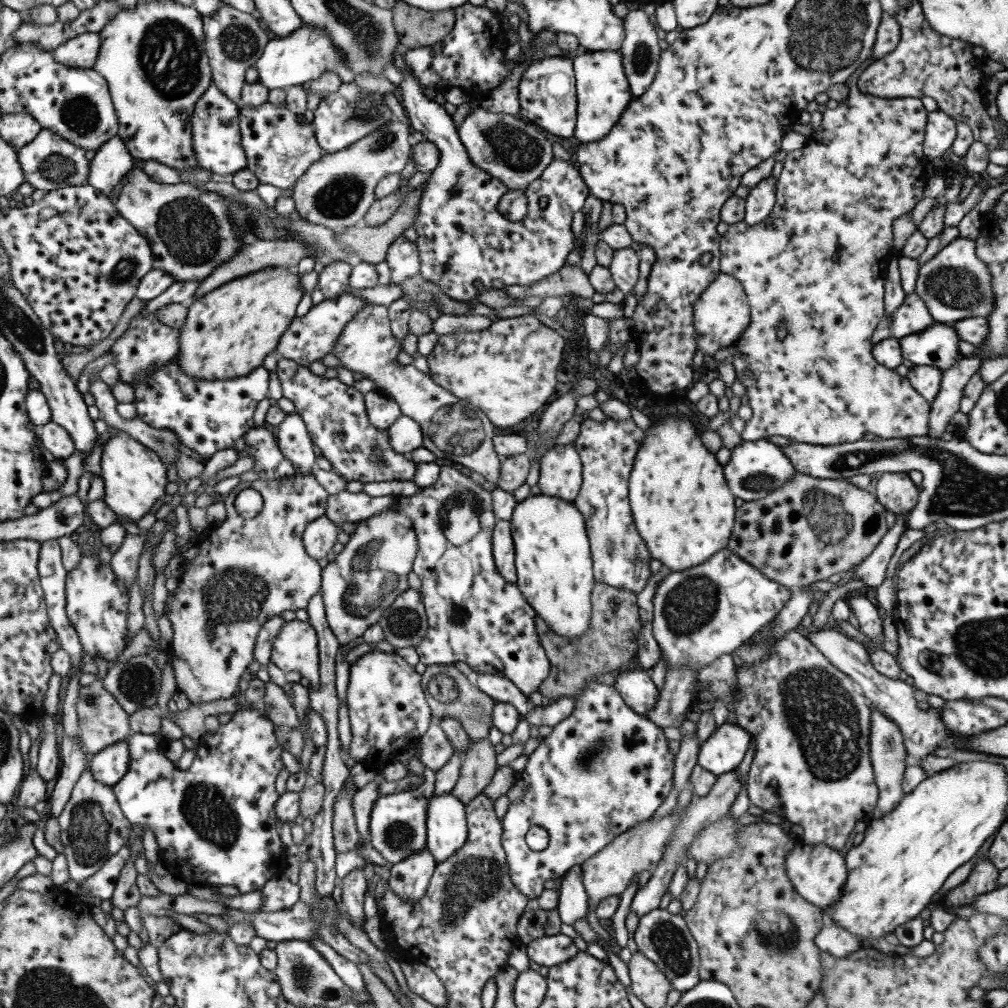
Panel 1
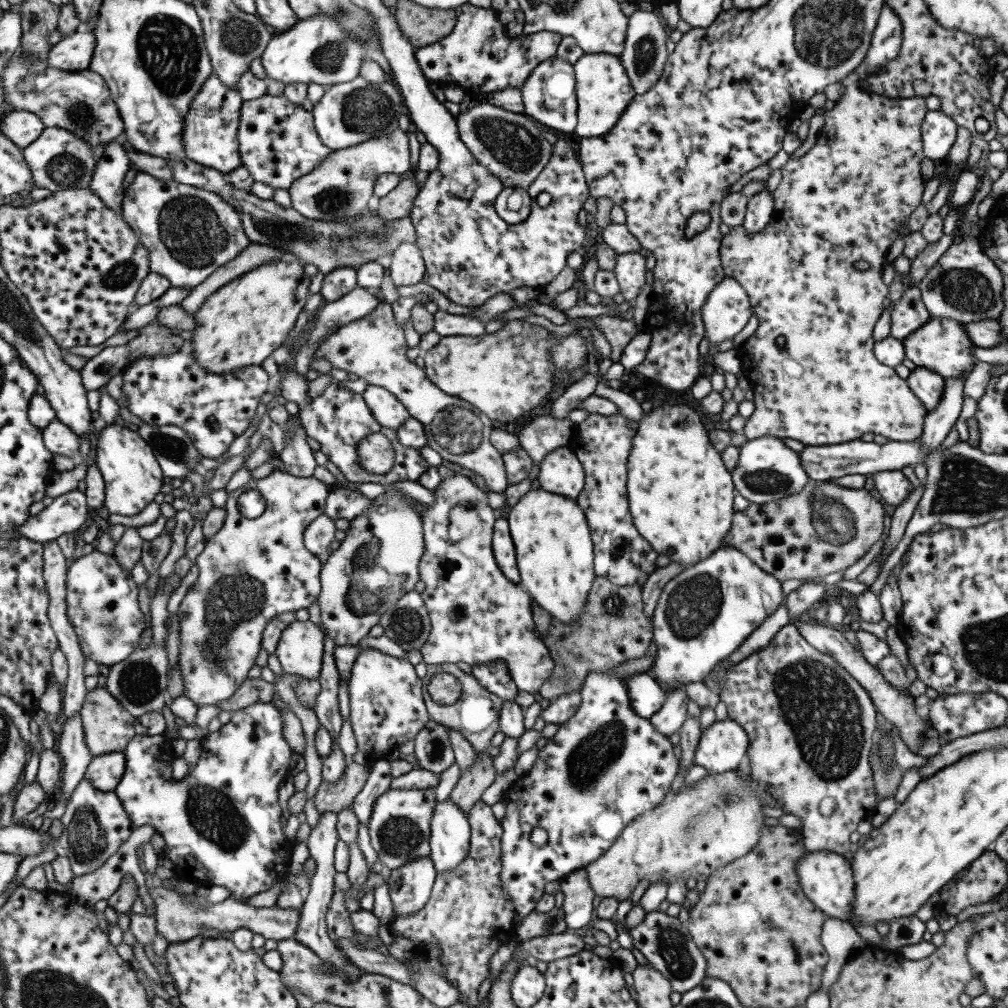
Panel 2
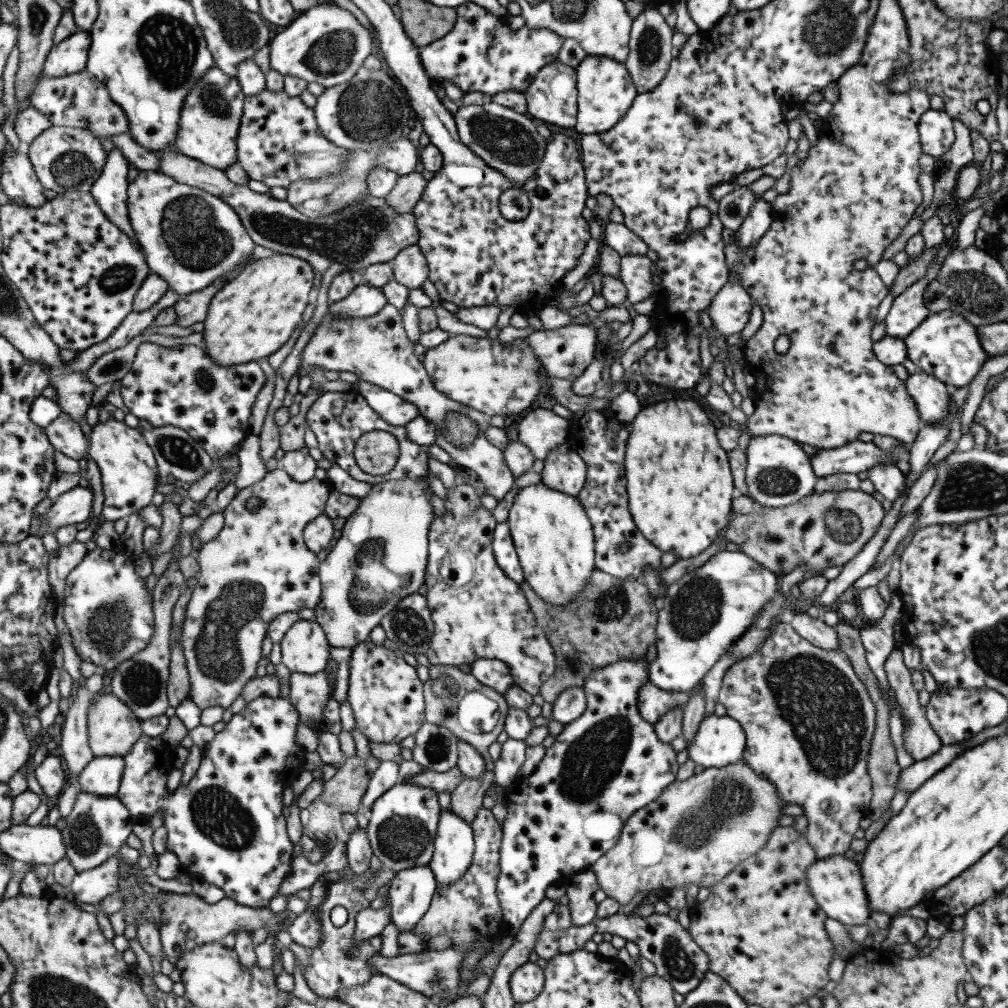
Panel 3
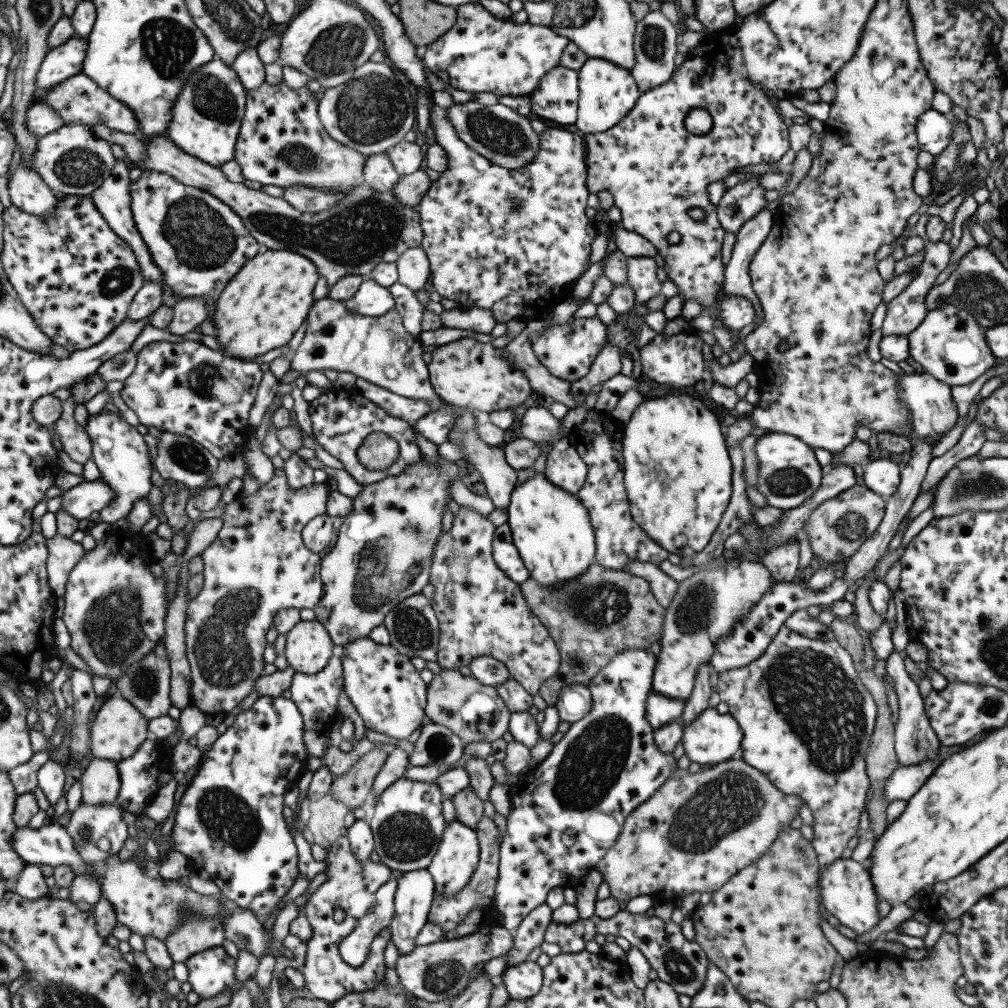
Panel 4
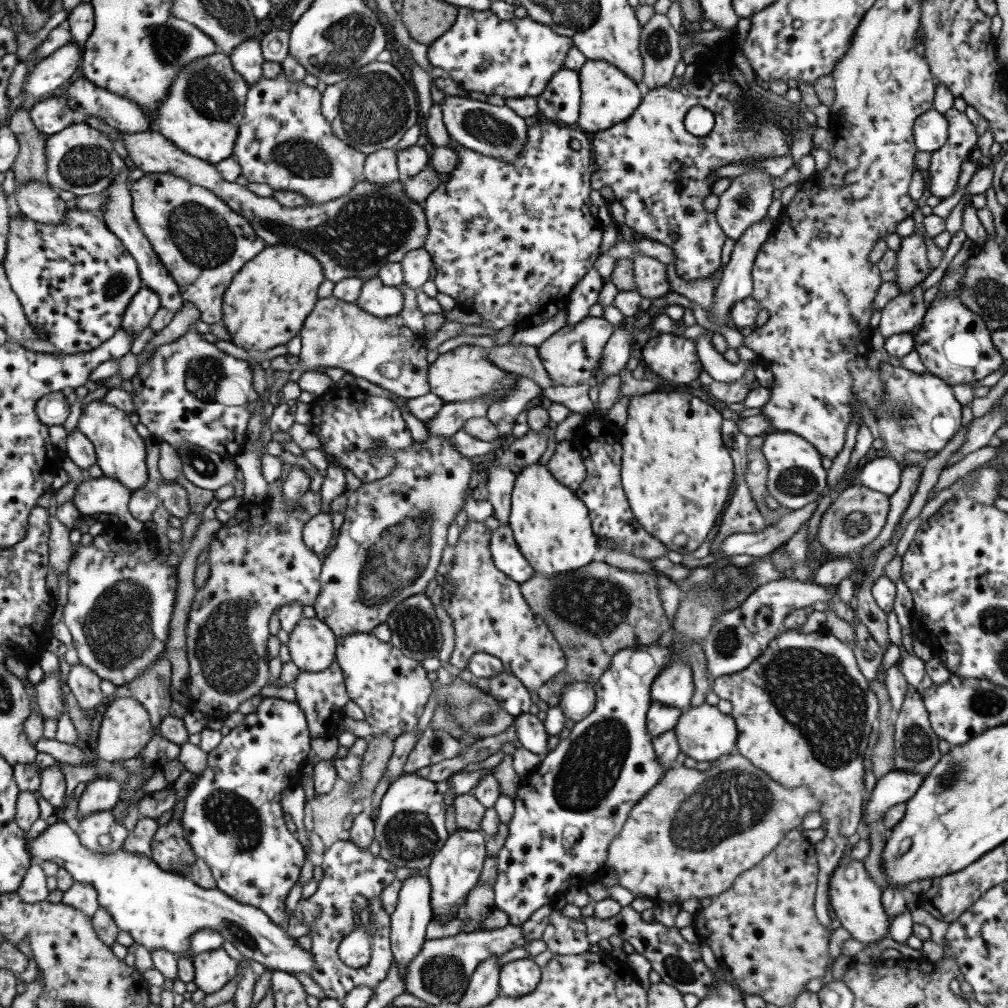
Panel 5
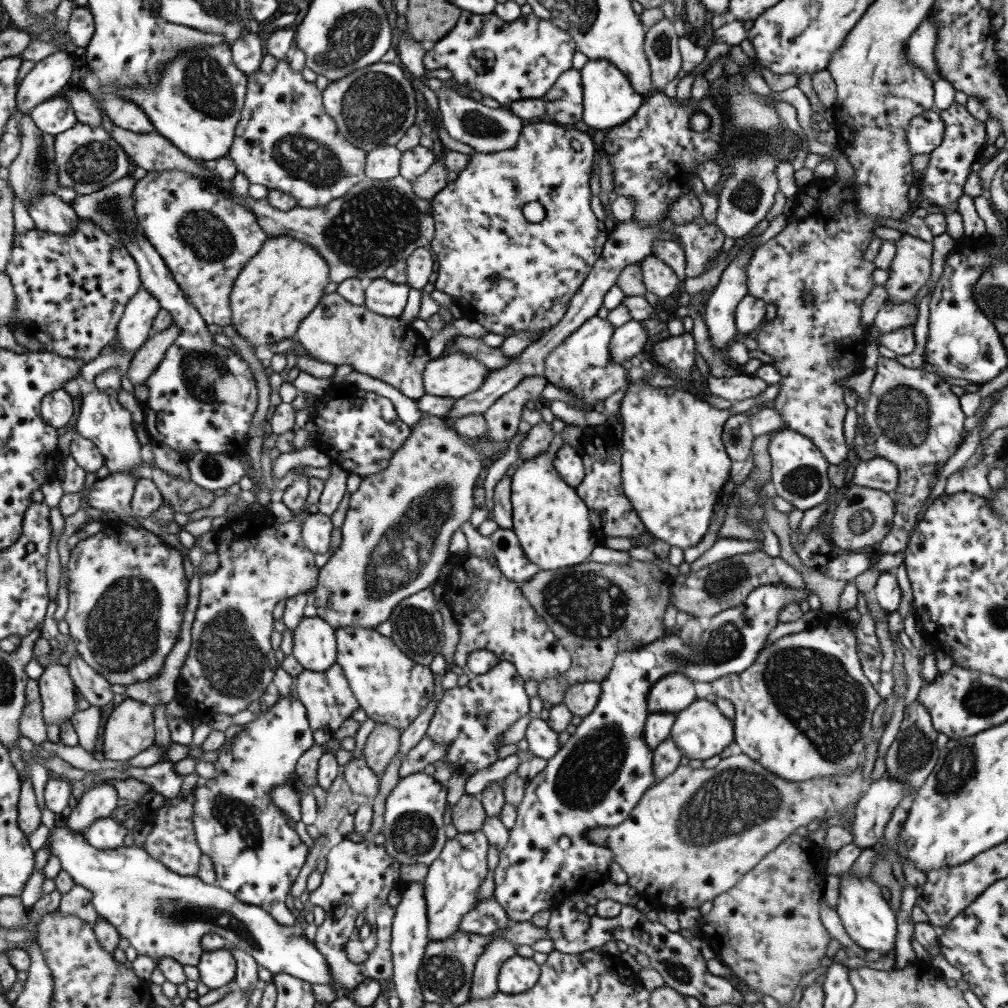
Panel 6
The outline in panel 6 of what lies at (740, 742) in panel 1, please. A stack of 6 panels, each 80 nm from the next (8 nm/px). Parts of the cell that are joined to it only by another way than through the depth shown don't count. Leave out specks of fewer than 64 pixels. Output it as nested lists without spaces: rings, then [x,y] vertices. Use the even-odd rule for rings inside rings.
[[[697,698],[687,708],[676,713],[669,736],[682,755],[701,761],[721,754],[723,748],[734,742],[732,720],[723,716],[715,703]]]

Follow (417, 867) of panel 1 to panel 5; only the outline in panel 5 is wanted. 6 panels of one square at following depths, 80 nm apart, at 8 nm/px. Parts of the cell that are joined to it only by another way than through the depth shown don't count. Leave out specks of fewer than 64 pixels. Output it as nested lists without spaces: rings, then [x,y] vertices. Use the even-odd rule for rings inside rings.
[[[425,872],[412,875],[402,881],[397,902],[390,919],[390,950],[393,960],[397,963],[398,973],[404,984],[404,972],[409,961],[412,961],[425,942],[426,926],[431,921],[431,906],[429,906],[429,882]]]

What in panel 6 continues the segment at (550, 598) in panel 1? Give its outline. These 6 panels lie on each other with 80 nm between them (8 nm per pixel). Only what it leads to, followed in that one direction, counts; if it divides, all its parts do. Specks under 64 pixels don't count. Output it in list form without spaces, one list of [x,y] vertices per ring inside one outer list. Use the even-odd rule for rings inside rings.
[[[559,433],[554,434],[545,453],[518,464],[510,478],[511,531],[527,560],[537,566],[539,571],[580,565],[597,545],[597,530],[589,523],[585,503],[553,469],[553,458],[563,444]]]

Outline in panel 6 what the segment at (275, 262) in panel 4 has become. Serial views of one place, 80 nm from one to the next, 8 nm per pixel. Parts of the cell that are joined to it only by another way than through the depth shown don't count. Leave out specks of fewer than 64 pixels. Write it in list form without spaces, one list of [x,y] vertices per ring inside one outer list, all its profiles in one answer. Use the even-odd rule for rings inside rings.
[[[284,234],[268,238],[233,281],[228,296],[231,328],[255,347],[292,338],[301,320],[321,302],[328,282],[327,263],[312,246]]]

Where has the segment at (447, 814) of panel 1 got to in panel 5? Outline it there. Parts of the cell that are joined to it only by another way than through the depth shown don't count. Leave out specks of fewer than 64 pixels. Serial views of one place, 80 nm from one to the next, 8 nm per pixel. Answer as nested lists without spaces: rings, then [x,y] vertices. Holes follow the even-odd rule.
[[[459,827],[452,830],[445,839],[443,846],[430,858],[425,872],[429,882],[429,906],[431,906],[431,920],[435,924],[449,924],[453,919],[460,918],[464,908],[465,898],[476,886],[477,878],[481,874],[487,837],[481,831],[470,831]]]

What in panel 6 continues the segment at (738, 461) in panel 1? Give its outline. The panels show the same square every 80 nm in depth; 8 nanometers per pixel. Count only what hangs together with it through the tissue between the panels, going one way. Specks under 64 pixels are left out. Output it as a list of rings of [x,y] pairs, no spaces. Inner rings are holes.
[[[788,429],[777,430],[771,434],[767,453],[771,459],[770,493],[781,496],[797,510],[807,510],[821,504],[829,488],[827,479],[828,463],[819,449],[801,434]]]

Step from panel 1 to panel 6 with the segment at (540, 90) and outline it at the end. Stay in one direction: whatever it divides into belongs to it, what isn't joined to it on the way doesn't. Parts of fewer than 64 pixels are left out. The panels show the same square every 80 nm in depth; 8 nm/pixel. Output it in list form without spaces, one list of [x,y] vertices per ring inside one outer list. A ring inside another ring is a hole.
[[[569,69],[562,72],[542,96],[544,115],[555,124],[573,124],[582,113],[580,72]]]

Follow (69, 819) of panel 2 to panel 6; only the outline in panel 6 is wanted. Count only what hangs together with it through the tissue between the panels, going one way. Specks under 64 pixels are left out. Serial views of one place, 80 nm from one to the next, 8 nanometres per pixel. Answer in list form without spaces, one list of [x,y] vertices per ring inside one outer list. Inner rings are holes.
[[[99,817],[82,830],[82,837],[97,850],[113,850],[127,842],[127,829],[109,817]]]

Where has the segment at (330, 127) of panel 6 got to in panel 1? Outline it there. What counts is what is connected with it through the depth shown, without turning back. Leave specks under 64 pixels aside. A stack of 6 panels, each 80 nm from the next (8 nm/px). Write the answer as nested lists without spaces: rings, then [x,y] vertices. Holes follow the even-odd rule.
[[[264,102],[259,106],[241,105],[238,127],[246,168],[254,174],[258,184],[271,184],[279,189],[291,188],[323,152],[303,114],[289,110],[285,104]]]

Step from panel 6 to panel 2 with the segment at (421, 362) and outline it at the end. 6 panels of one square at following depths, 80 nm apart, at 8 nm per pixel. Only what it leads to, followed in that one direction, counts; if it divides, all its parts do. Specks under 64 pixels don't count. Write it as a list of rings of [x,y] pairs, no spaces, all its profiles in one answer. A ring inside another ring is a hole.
[[[387,302],[379,303],[373,310],[369,311],[369,314],[332,330],[322,342],[316,345],[314,358],[323,356],[325,360],[329,361],[332,368],[339,368],[339,370],[344,370],[347,373],[356,374],[359,378],[364,378],[368,385],[383,387],[387,392],[393,394],[395,399],[405,407],[409,417],[423,425],[425,443],[427,443],[424,446],[429,446],[435,450],[443,461],[457,464],[461,468],[466,468],[477,476],[481,476],[486,484],[486,490],[504,492],[509,484],[506,481],[507,475],[505,475],[502,455],[491,446],[488,440],[491,428],[495,424],[467,402],[440,392],[437,386],[427,378],[423,369],[405,358],[405,350],[408,348],[404,341],[402,329],[401,324],[395,322],[391,305]]]

